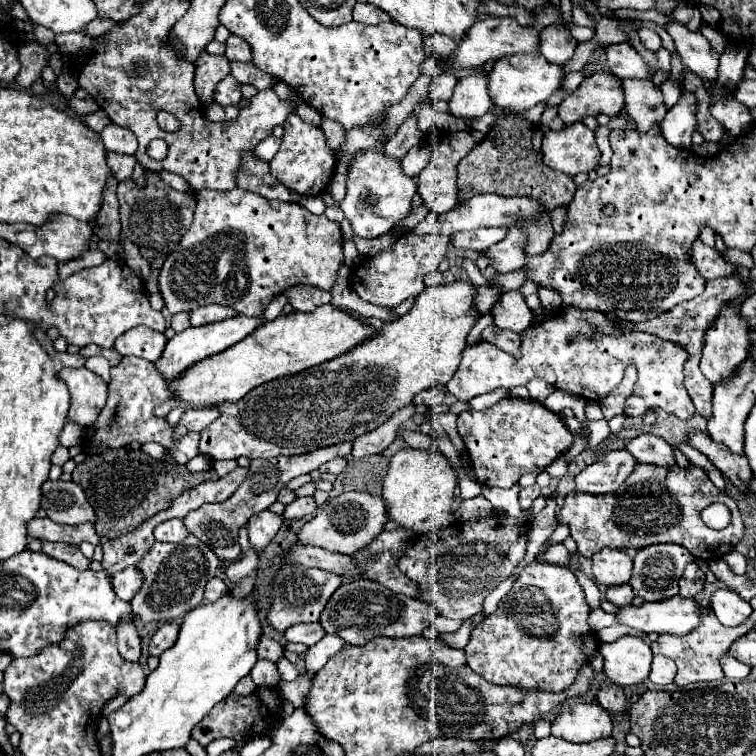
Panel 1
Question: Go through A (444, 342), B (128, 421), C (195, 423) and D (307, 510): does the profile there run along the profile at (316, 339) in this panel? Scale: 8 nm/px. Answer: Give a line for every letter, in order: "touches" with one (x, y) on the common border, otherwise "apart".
A: touches (299, 372)
B: touches (169, 388)
C: touches (197, 407)
D: apart

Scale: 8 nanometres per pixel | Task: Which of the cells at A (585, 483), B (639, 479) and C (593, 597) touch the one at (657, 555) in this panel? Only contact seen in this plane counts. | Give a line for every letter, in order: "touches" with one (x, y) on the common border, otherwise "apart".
A: apart
B: touches (673, 543)
C: apart

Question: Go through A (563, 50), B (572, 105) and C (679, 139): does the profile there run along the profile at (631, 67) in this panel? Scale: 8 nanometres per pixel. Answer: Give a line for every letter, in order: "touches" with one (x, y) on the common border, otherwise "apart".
A: apart
B: touches (613, 73)
C: apart

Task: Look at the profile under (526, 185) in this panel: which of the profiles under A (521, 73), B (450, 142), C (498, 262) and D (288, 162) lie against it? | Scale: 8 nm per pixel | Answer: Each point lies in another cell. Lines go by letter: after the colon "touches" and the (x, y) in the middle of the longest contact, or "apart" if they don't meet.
A: touches (511, 111)
B: touches (457, 172)
C: touches (525, 239)
D: apart

